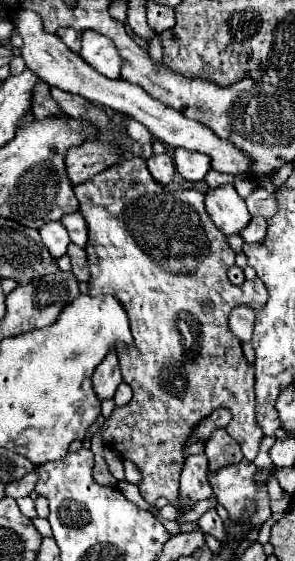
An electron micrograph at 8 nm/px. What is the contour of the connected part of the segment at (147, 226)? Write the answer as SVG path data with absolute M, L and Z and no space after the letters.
M135 157L135 159L129 159L129 161L123 161L121 165L113 165L101 173L97 173L95 177L91 177L89 181L81 183L81 185L75 185L75 195L79 199L79 211L83 213L85 221L87 221L87 227L89 227L89 243L87 243L87 257L89 257L89 269L91 269L91 291L89 295L99 295L99 293L111 293L115 295L127 315L129 315L129 321L131 321L131 333L133 333L133 339L135 339L135 345L133 347L119 347L117 351L117 357L119 357L119 363L121 363L121 373L123 373L123 381L133 389L133 399L129 405L125 407L117 407L111 417L105 421L103 425L103 435L105 435L105 441L107 445L111 445L111 449L115 449L123 459L129 459L137 465L137 469L141 471L143 479L141 483L137 485L143 499L147 503L155 503L159 497L167 499L173 507L179 507L179 475L181 475L181 469L183 469L183 447L191 435L191 431L197 427L199 421L203 421L207 415L211 415L211 411L215 409L229 409L233 413L233 419L231 423L227 425L227 433L241 445L243 453L245 453L245 459L247 461L253 461L257 451L259 451L259 445L261 445L261 439L263 439L263 433L255 421L255 393L253 393L253 385L255 385L255 379L253 379L253 365L245 359L243 355L243 349L241 349L241 343L237 337L233 337L233 333L229 331L229 325L227 325L227 319L229 319L229 313L231 309L239 307L239 305L247 305L247 307L253 307L255 311L261 309L265 303L267 303L267 289L263 285L263 281L255 279L255 281L247 281L245 285L231 285L229 279L227 279L227 269L231 265L235 265L235 251L229 249L227 245L227 237L211 223L207 211L205 211L205 195L195 191L195 189L171 189L171 187L163 187L159 185L157 181L151 179L151 173L147 171L145 167L145 157Z

